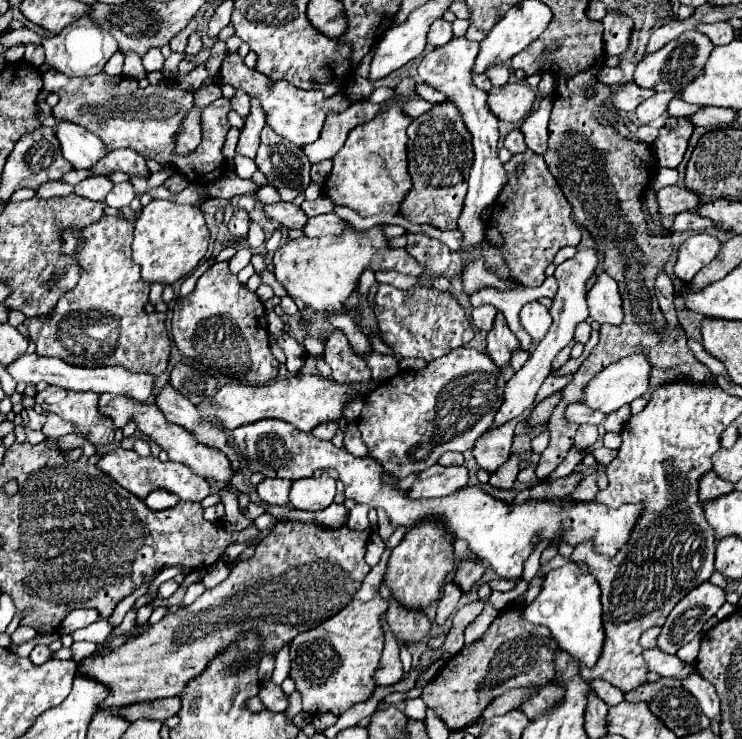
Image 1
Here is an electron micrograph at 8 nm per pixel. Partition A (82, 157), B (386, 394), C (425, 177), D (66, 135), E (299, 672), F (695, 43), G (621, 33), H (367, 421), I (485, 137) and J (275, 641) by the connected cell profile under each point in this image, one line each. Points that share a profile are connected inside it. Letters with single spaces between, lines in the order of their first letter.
A D
B H
C
E
F
G
I
J

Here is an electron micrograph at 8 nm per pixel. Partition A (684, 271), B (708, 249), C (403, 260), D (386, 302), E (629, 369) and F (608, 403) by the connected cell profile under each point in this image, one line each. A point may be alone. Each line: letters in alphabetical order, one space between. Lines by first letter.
A B
C
D
E F

